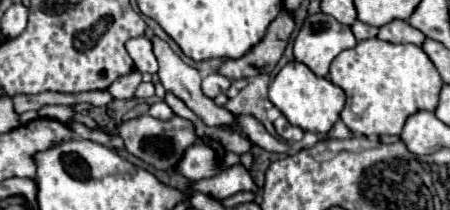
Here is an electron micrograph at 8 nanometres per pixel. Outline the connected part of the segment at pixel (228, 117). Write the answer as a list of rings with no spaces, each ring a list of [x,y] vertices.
[[[151,34],[149,40],[151,40],[151,44],[153,44],[153,54],[155,54],[157,62],[159,62],[159,72],[157,72],[157,76],[159,76],[161,84],[165,86],[165,90],[169,90],[169,92],[173,92],[177,98],[181,98],[181,100],[199,116],[199,120],[203,120],[207,126],[231,128],[231,126],[237,124],[237,116],[235,116],[233,112],[225,110],[223,106],[217,106],[211,98],[207,98],[207,96],[201,92],[201,76],[199,76],[199,72],[197,72],[193,66],[187,66],[187,64],[169,48],[169,44],[163,42],[161,38],[157,38],[157,36]]]

